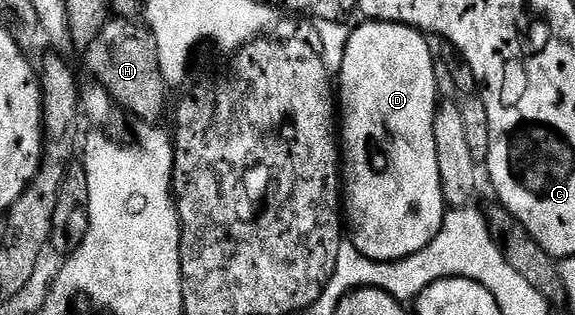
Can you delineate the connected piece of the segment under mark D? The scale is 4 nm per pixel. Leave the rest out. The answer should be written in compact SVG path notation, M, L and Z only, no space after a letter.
M368 21L367 26L359 26L350 31L345 48L345 56L339 67L340 78L337 78L337 86L341 88L341 114L343 110L343 130L341 126L341 150L343 153L342 175L344 182L345 210L349 212L349 220L353 235L351 241L362 254L369 259L379 261L395 261L416 254L439 234L443 226L447 205L443 196L443 185L439 175L437 164L437 144L435 143L435 116L437 113L437 91L435 85L435 72L437 63L431 54L431 46L427 42L426 35L410 26L393 22Z

